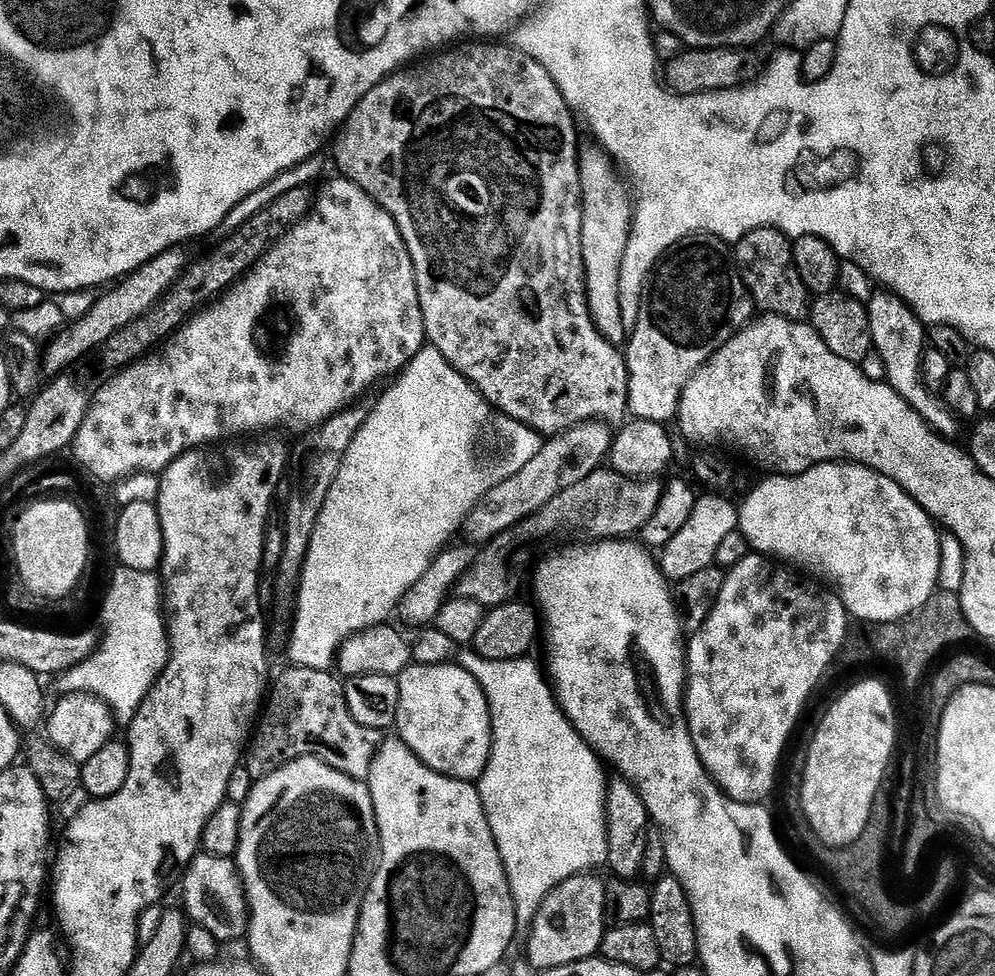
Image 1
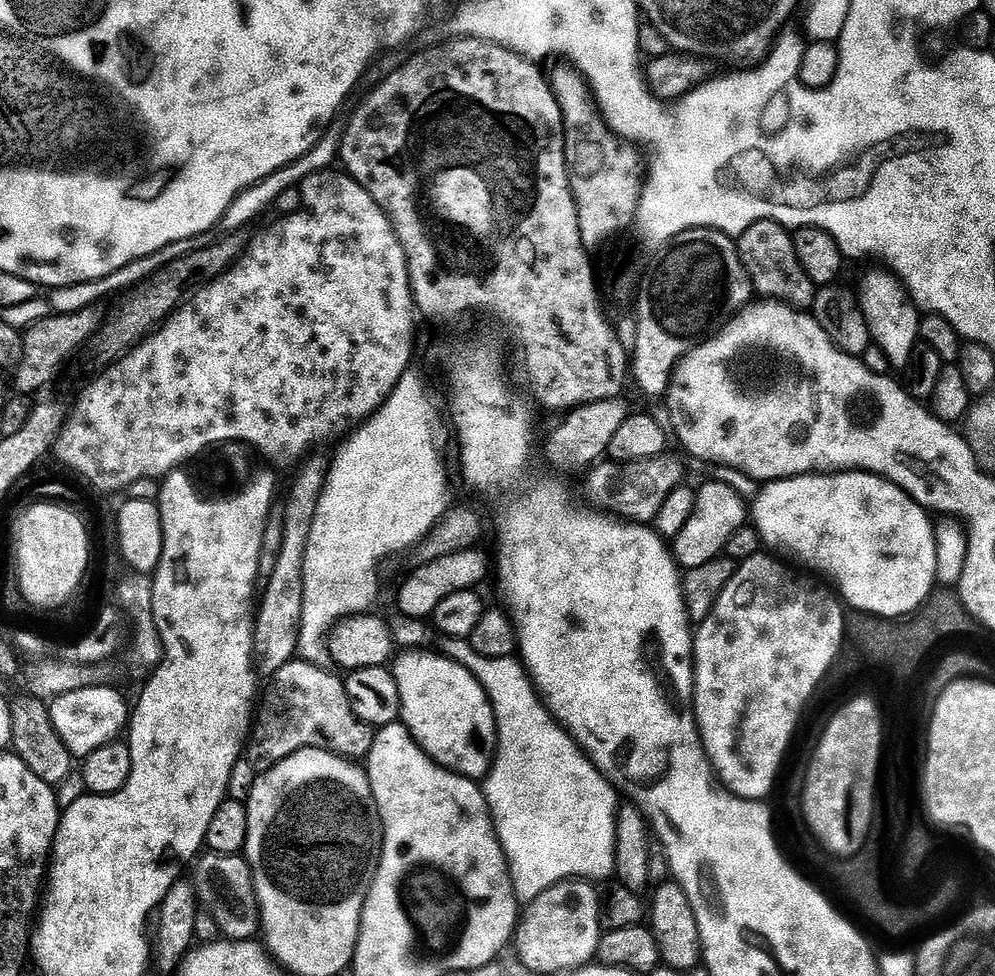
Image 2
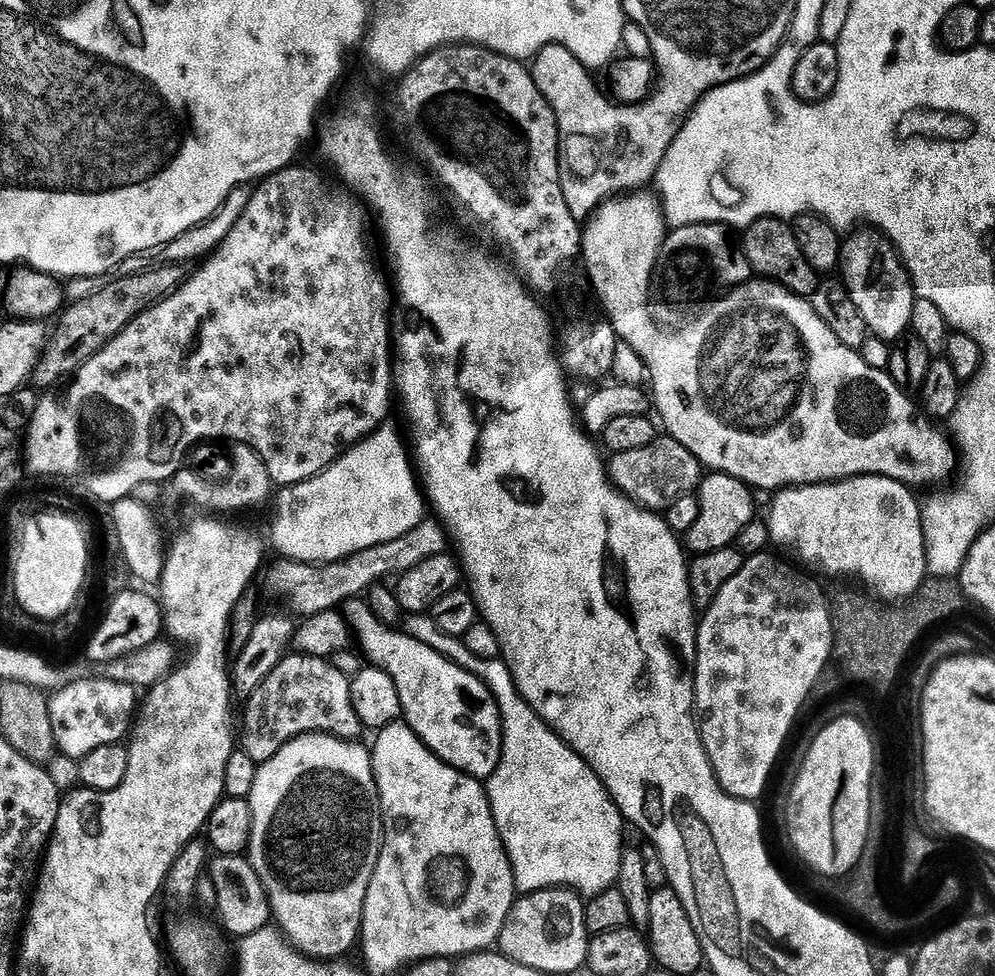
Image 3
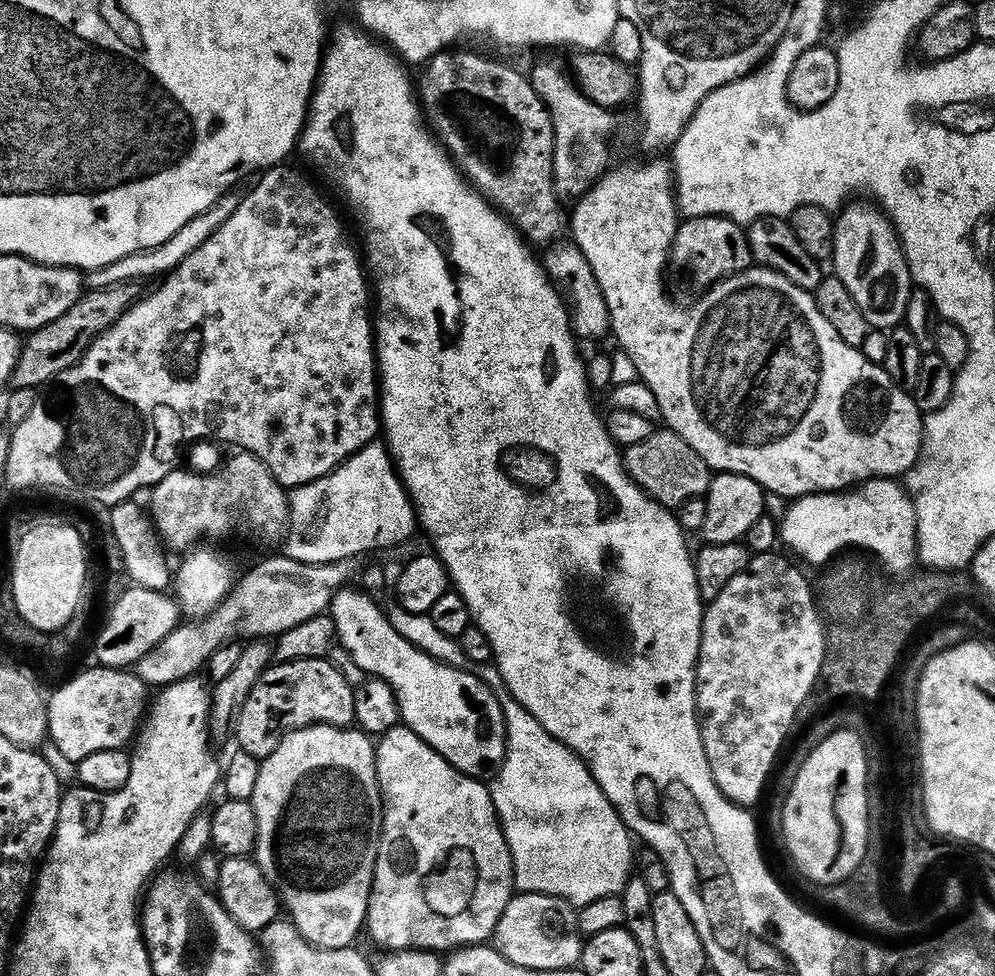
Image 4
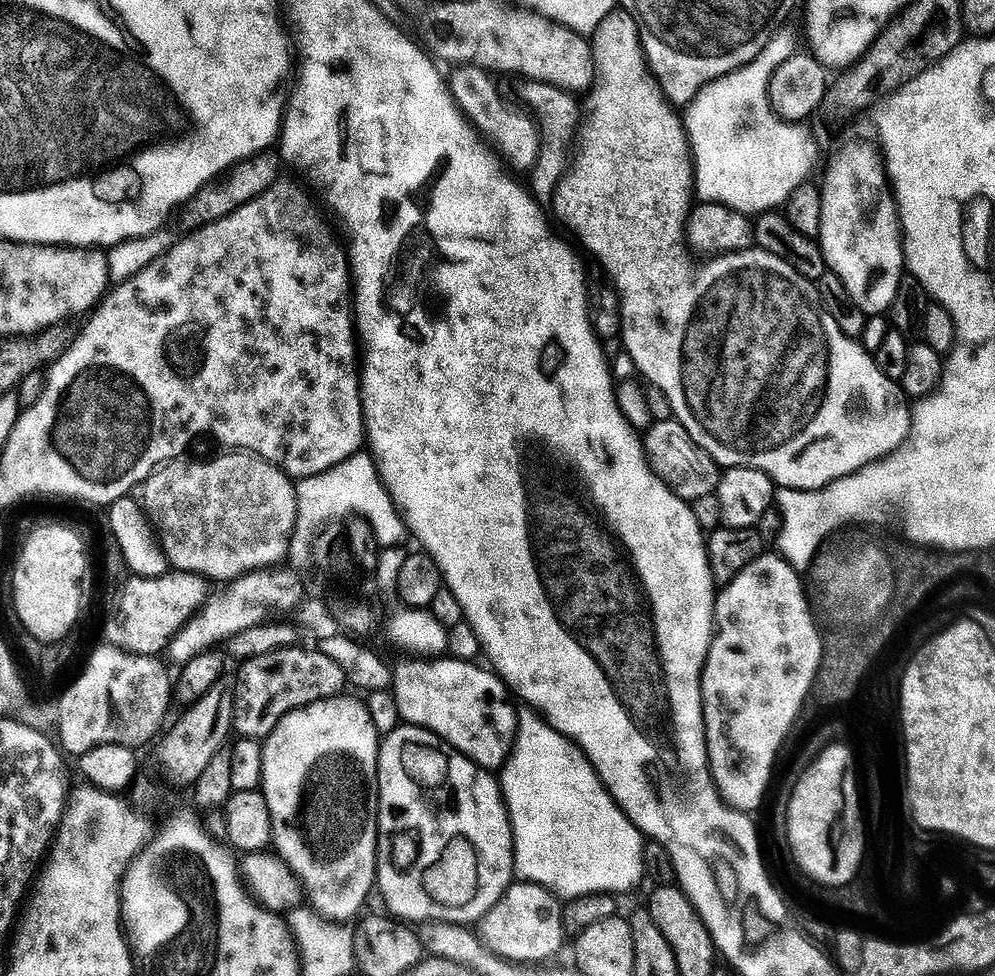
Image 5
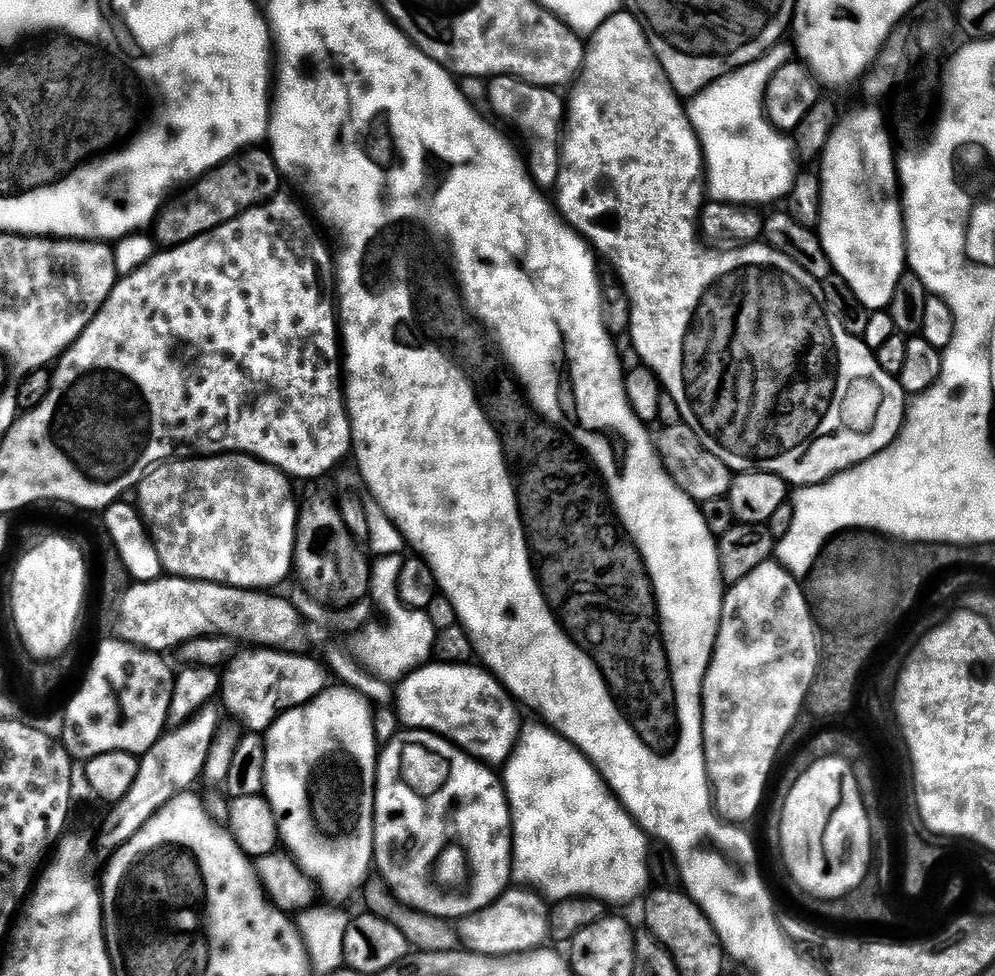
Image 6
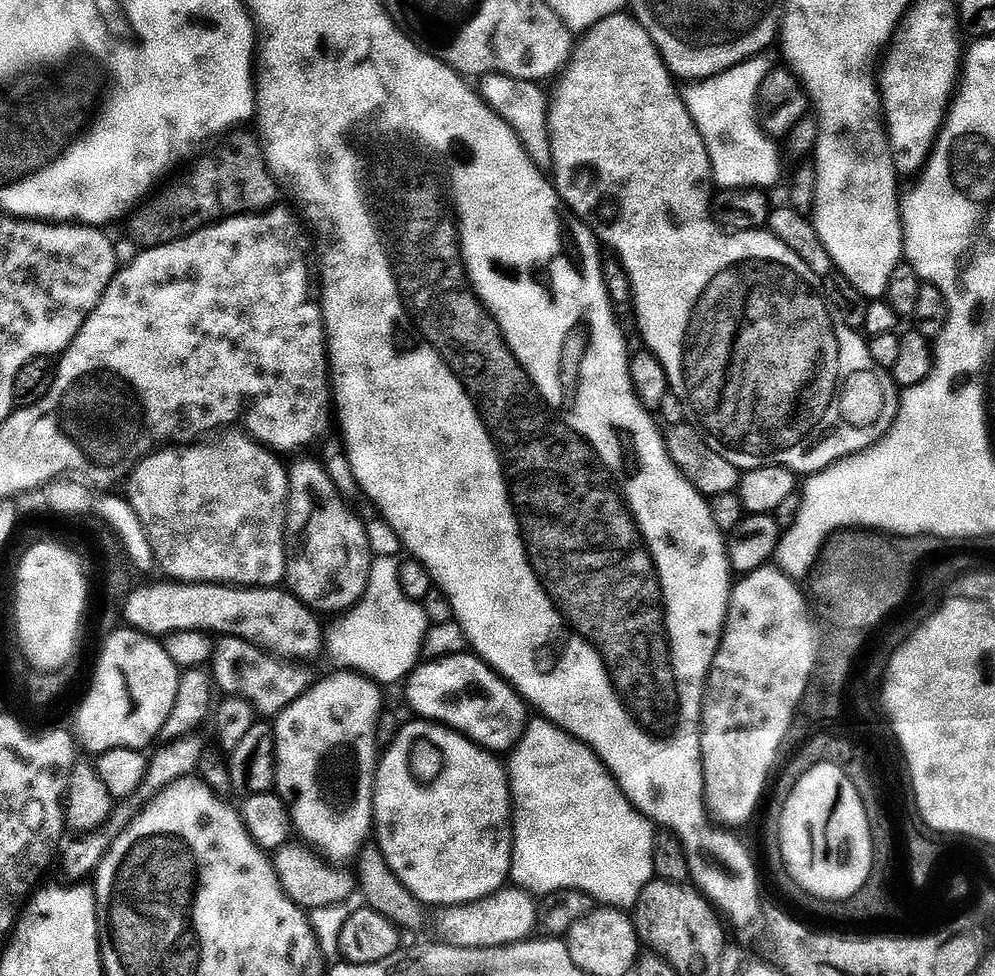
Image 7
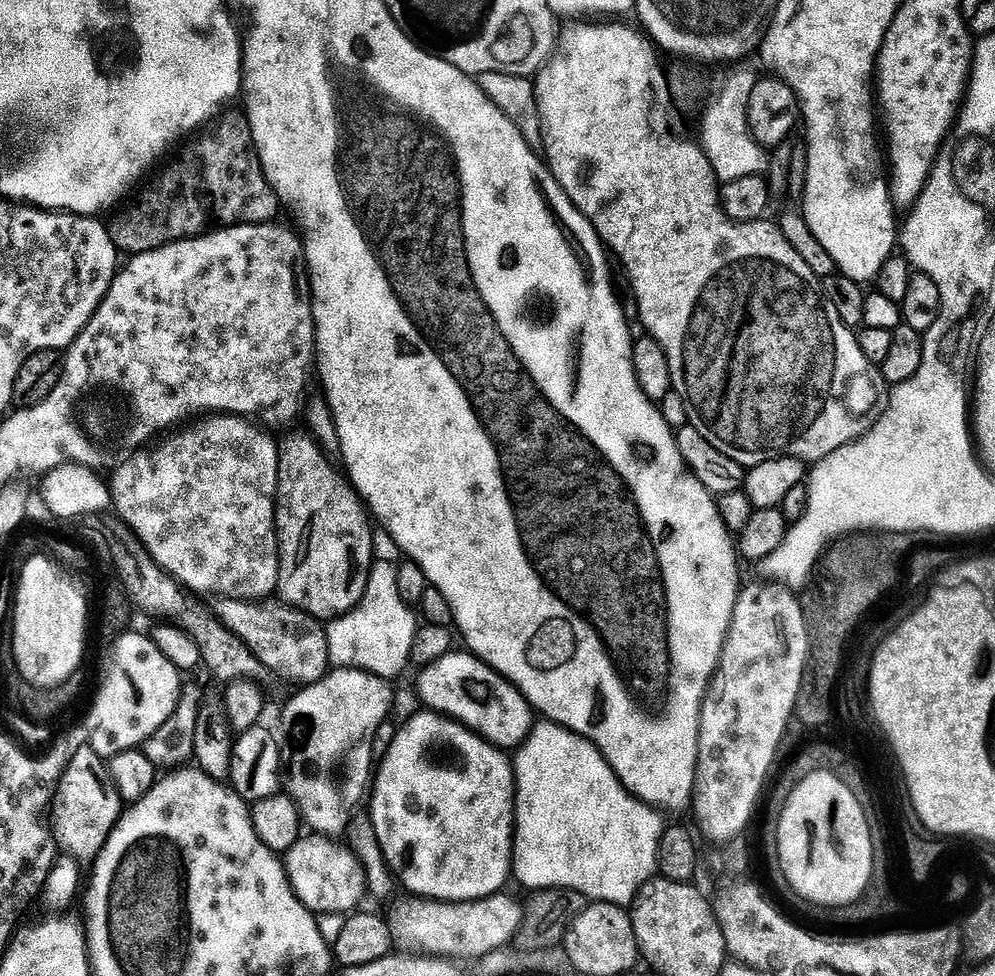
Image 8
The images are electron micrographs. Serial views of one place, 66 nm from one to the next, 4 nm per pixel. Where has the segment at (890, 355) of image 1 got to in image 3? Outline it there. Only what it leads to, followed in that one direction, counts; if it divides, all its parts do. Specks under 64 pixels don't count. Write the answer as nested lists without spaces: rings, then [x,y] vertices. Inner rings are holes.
[[[856,230],[849,236],[852,237],[843,241],[842,282],[848,287],[850,298],[854,298],[854,306],[858,306],[862,318],[866,318],[869,333],[880,340],[895,342],[911,329],[914,306],[918,299],[908,271],[904,269],[904,261],[890,241],[875,230]]]

